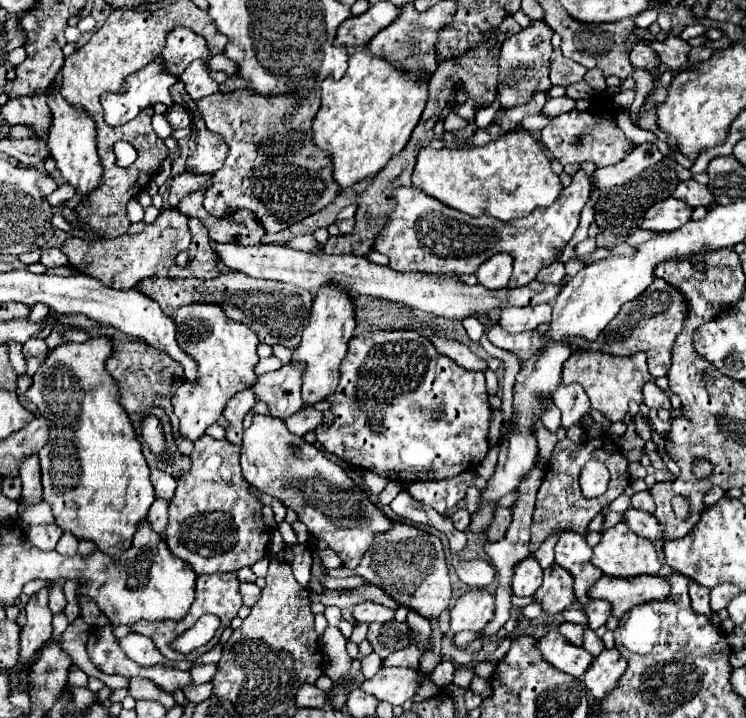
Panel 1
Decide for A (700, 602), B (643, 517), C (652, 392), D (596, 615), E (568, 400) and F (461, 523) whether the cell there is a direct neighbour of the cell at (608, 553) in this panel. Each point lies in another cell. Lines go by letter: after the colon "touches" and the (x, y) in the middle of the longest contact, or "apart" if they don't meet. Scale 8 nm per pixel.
A: apart
B: touches (635, 532)
C: apart
D: apart
E: apart
F: apart

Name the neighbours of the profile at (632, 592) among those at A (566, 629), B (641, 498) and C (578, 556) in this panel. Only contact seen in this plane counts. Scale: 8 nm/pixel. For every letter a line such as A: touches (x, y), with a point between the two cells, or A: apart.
A: apart
B: apart
C: touches (591, 586)

